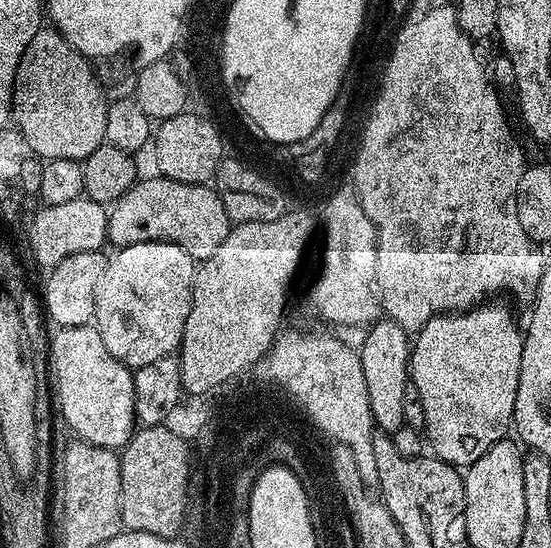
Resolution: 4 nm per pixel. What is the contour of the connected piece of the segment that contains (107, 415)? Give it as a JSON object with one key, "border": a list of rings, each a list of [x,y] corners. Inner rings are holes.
{"border":[[[96,327],[56,329],[57,333],[48,341],[51,388],[55,393],[55,404],[61,407],[65,424],[76,439],[94,444],[96,448],[120,450],[133,437],[135,431],[135,386],[133,372],[119,362],[103,346],[103,338]]]}

